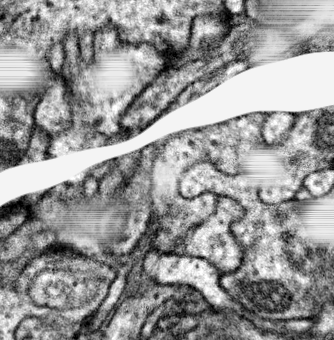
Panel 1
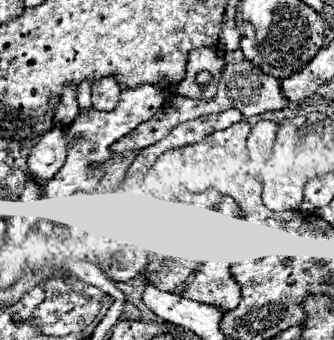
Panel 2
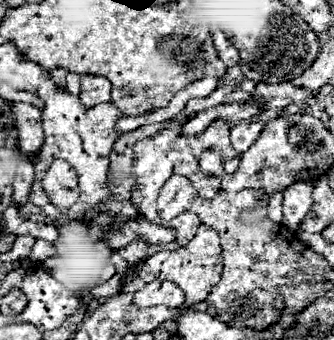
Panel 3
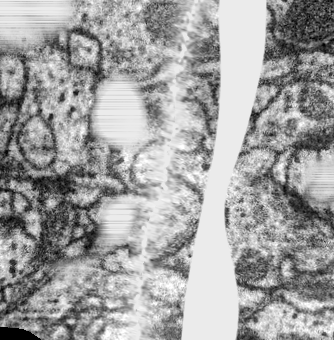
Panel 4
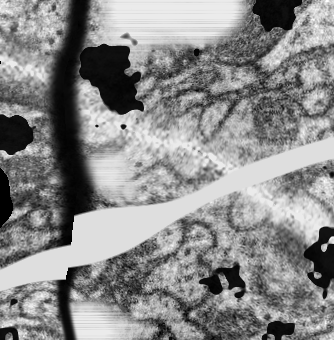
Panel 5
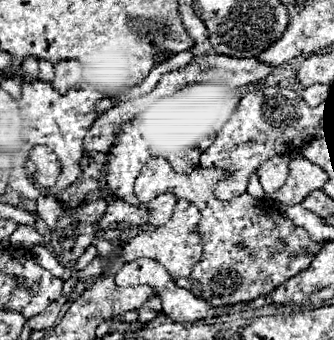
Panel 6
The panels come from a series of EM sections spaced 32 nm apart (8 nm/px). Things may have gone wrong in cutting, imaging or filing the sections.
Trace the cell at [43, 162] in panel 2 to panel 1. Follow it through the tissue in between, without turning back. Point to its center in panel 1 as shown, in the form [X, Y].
[52, 115]

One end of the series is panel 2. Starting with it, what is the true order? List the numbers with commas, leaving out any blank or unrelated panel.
2, 1, 5, 6, 3, 4

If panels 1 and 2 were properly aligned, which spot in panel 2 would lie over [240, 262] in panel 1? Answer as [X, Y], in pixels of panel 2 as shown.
[240, 299]

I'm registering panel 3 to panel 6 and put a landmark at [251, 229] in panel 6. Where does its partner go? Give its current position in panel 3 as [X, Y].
[271, 255]

